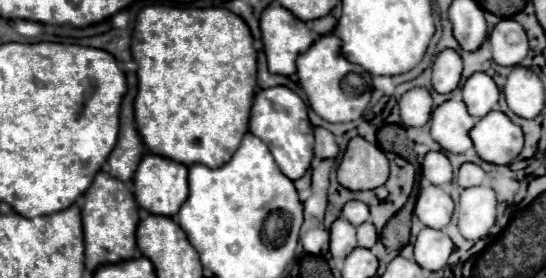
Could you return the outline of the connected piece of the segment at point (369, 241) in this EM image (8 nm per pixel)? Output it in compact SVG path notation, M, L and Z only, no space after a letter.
M370 221L362 223L362 225L358 227L358 245L370 249L370 247L374 247L376 241L378 241L378 233L376 233L376 229L372 227L372 223L370 223Z

